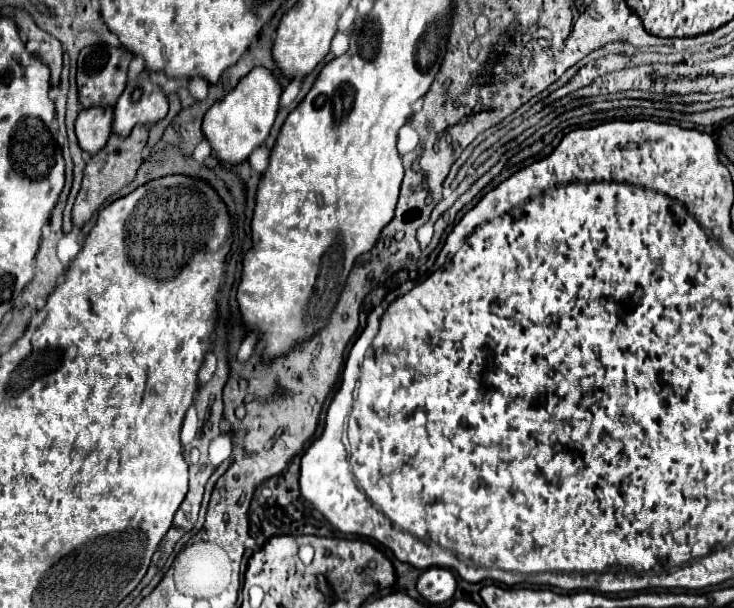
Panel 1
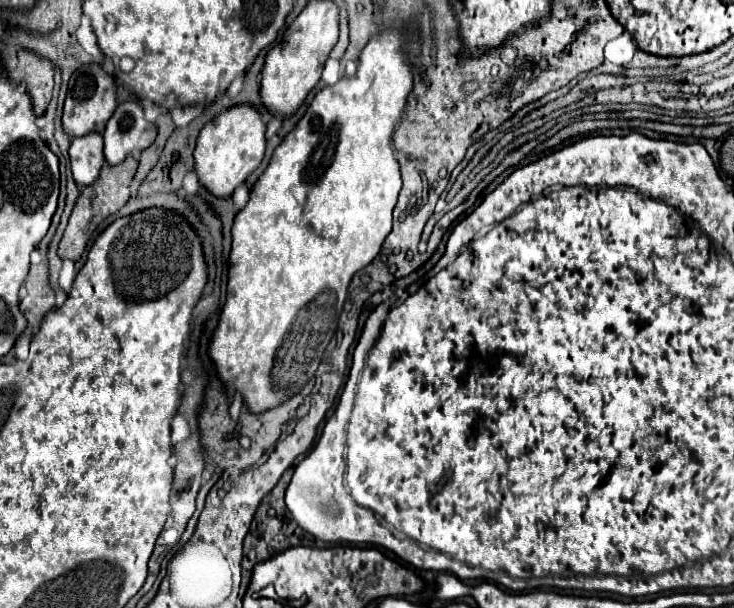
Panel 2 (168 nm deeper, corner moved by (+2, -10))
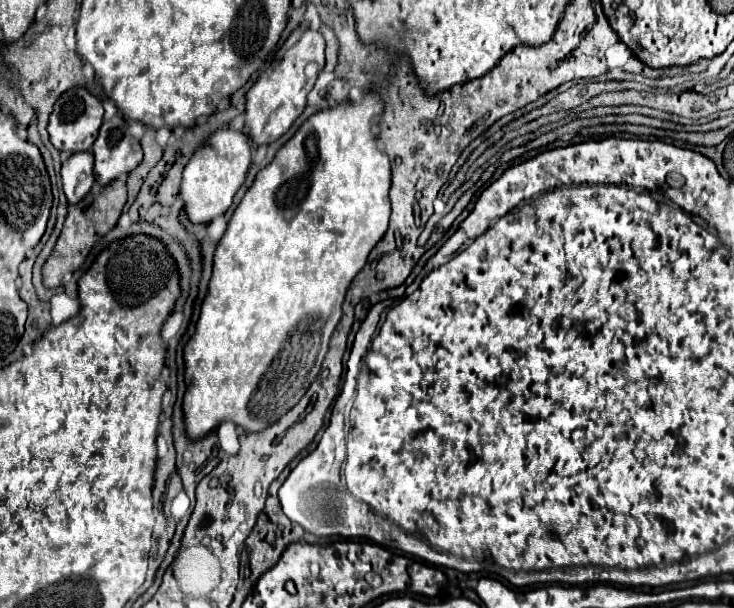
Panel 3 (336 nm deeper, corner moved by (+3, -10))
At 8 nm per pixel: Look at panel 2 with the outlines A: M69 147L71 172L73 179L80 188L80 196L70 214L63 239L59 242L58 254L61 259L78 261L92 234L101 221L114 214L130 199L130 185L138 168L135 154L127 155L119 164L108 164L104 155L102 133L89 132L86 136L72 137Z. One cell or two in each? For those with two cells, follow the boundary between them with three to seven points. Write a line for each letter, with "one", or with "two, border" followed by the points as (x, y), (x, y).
A: two, border (106, 161), (100, 167), (96, 178), (91, 183), (80, 188)

